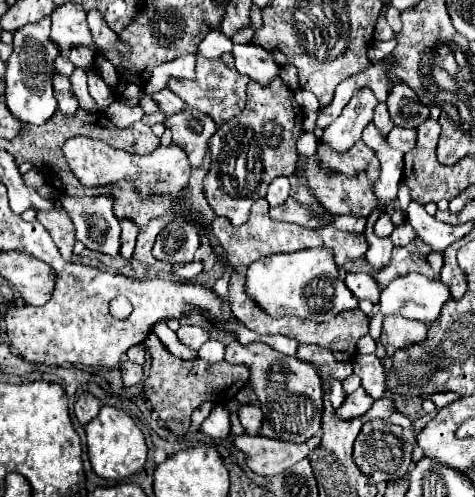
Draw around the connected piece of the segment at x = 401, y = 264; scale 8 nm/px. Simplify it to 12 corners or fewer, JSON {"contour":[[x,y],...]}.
{"contour":[[418,238],[396,248],[392,262],[378,272],[376,280],[384,288],[404,272],[430,268],[424,254],[432,250]]}

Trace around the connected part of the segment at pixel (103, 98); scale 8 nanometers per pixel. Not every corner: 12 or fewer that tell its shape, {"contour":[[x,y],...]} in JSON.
{"contour":[[92,70],[88,90],[100,110],[114,102],[108,84]]}

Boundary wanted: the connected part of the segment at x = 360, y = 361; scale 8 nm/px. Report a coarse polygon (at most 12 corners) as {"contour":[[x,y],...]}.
{"contour":[[357,354],[354,373],[380,400],[386,394],[384,366],[375,354]]}

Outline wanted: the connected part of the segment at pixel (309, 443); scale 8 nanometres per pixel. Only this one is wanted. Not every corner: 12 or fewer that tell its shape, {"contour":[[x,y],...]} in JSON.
{"contour":[[234,436],[254,474],[276,476],[320,444],[266,436]]}

